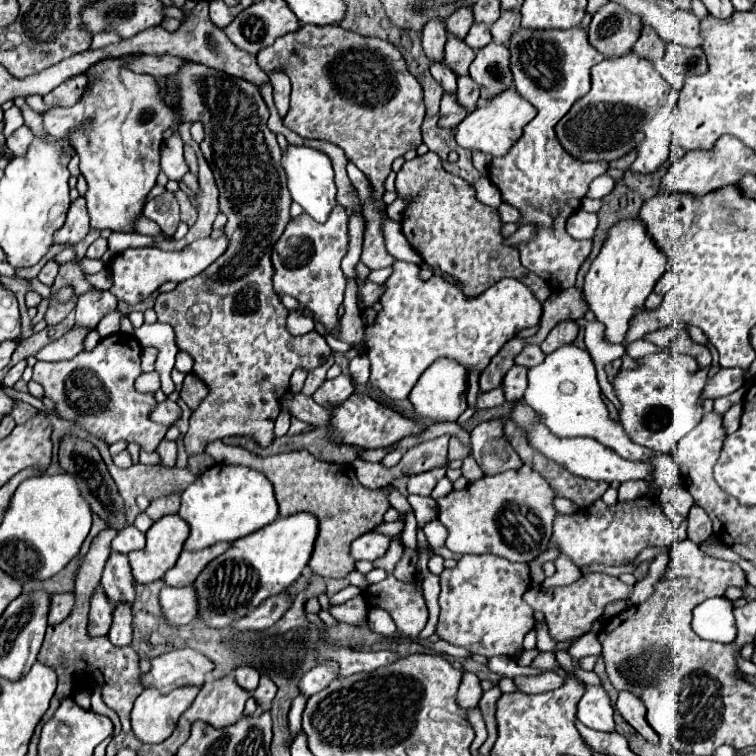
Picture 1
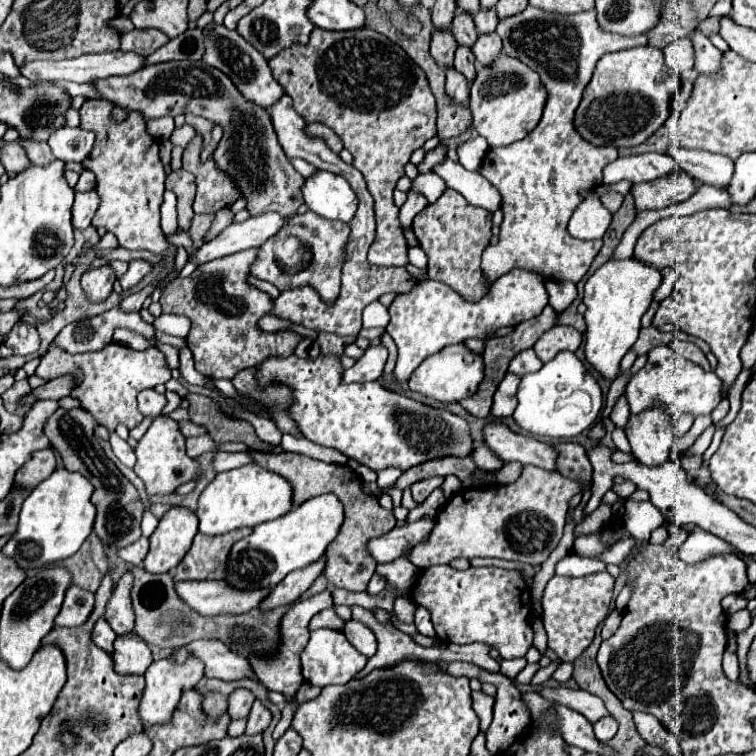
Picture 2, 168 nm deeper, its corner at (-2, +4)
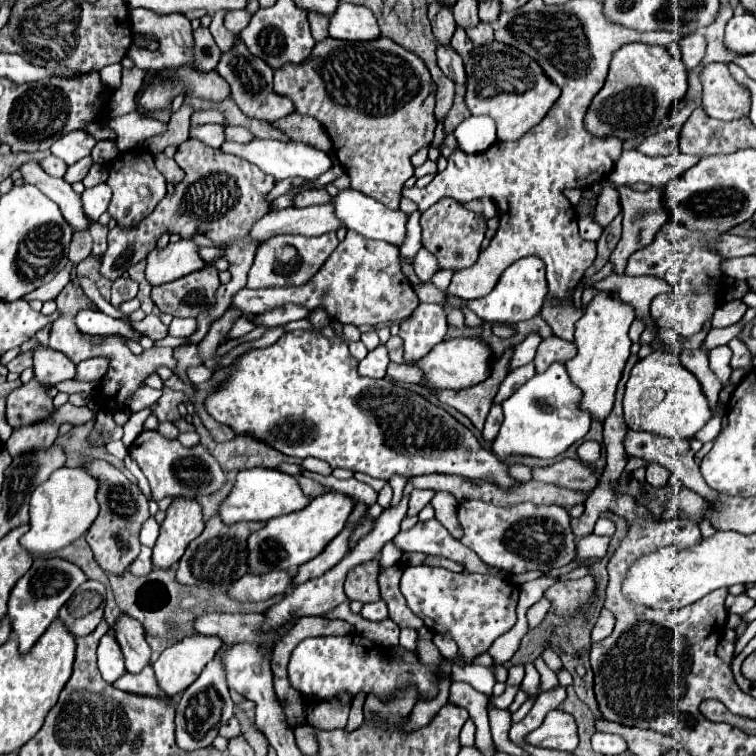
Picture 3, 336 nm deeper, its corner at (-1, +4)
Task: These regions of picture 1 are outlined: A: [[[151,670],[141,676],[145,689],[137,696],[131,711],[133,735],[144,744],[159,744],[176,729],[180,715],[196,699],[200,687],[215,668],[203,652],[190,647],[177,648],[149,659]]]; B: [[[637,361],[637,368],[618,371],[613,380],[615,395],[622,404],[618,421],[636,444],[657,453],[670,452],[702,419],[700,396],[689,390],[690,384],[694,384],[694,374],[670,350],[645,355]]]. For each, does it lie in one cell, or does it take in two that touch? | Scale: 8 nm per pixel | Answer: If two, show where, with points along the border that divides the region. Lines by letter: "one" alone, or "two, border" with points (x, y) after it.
A: two, border (199, 687), (194, 684), (184, 685), (168, 693), (162, 693), (152, 686), (145, 688)
B: one

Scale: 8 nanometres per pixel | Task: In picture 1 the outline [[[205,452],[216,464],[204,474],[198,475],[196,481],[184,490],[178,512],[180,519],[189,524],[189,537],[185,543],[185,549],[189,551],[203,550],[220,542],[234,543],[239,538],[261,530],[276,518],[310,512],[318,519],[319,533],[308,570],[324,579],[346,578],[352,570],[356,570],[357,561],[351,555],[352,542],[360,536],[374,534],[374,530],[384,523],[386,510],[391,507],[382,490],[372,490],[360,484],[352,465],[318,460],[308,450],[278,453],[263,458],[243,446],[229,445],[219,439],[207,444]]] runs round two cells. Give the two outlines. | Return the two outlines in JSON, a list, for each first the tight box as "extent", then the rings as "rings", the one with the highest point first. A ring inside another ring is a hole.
[{"extent":[205,439,391,578],"rings":[[[223,439],[207,444],[205,452],[219,464],[239,465],[257,470],[270,480],[279,505],[279,517],[299,512],[310,512],[318,519],[319,533],[308,563],[308,570],[318,576],[346,578],[356,570],[356,560],[351,555],[351,545],[356,538],[374,534],[384,523],[384,514],[391,506],[382,490],[372,490],[360,484],[354,467],[318,460],[308,450],[268,455],[266,458],[249,452],[243,446],[226,444]]]},{"extent":[178,463,279,551],"rings":[[[216,463],[197,477],[182,493],[178,512],[190,528],[185,549],[198,551],[220,542],[234,543],[279,518],[273,484],[257,470]]]}]

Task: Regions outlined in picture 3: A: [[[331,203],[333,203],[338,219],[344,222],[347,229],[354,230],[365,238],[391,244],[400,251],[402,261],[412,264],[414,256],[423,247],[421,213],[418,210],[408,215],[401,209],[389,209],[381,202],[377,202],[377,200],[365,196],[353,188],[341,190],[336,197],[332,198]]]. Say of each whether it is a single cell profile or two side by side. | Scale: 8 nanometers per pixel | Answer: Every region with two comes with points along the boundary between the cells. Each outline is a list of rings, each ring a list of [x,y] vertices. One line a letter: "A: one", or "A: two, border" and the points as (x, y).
A: two, border (408, 215), (406, 232), (398, 248)

